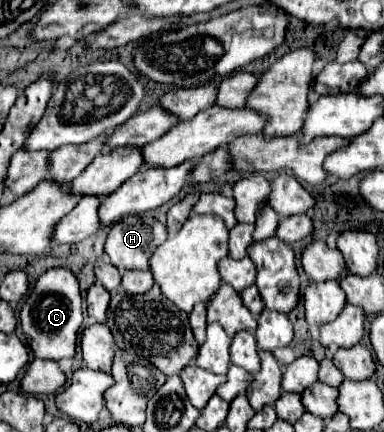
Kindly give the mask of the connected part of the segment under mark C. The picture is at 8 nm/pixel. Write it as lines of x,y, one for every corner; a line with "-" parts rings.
51,267
43,271
25,295
19,319
21,319
21,329
35,357
53,359
53,361
59,361
63,357
71,359
75,355
77,331
83,321
77,277
65,267

